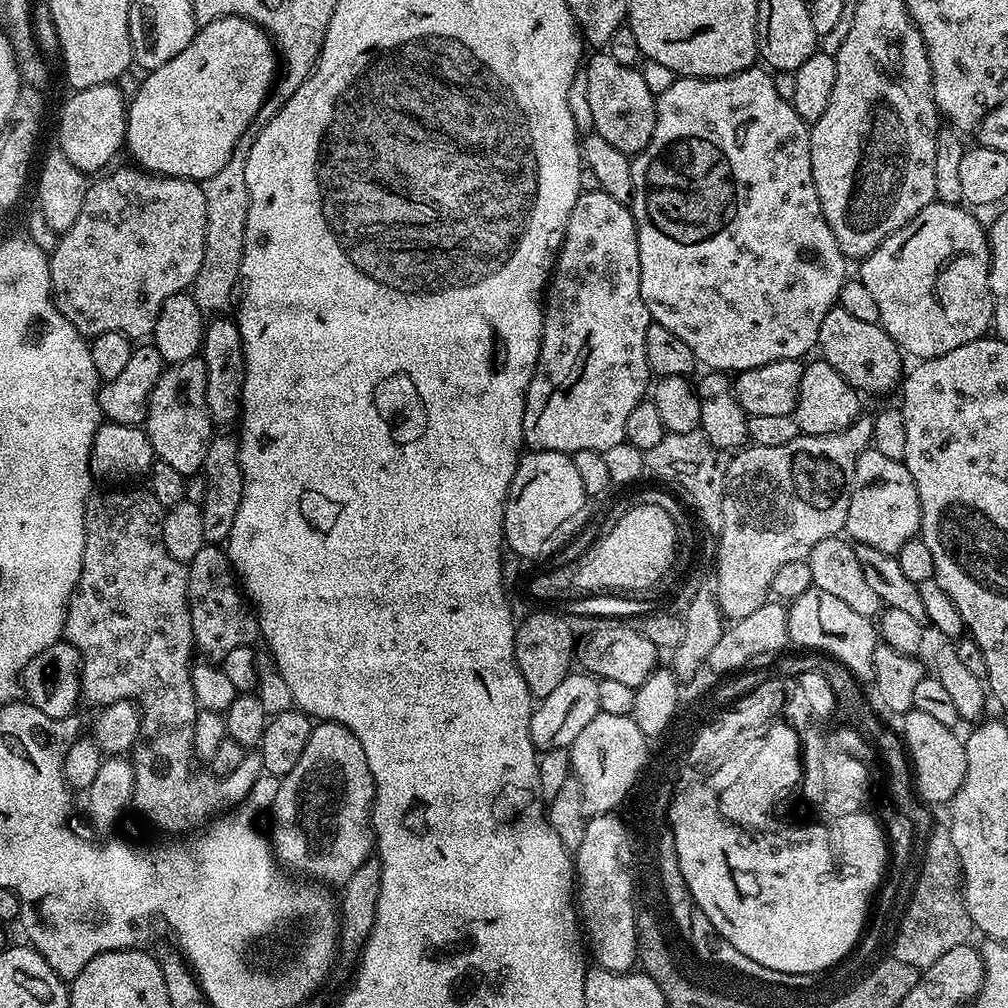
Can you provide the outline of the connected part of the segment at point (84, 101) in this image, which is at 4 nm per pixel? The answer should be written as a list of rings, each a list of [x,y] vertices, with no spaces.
[[[111,83],[73,91],[72,97],[65,102],[64,109],[60,112],[59,151],[70,158],[70,162],[74,162],[74,166],[78,166],[82,173],[96,174],[107,169],[107,164],[125,147],[128,109],[126,96],[124,100],[123,94],[116,87],[115,83]]]

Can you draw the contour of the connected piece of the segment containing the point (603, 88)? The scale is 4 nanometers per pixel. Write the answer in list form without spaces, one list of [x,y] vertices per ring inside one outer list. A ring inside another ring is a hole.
[[[596,50],[586,60],[586,90],[590,90],[590,114],[595,135],[629,154],[641,152],[650,142],[656,125],[656,97],[650,94],[639,67],[622,66],[606,50]]]

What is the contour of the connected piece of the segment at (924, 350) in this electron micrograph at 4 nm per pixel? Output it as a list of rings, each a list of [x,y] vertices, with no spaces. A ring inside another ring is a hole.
[[[930,203],[922,210],[918,210],[918,214],[914,214],[914,218],[910,218],[910,222],[906,222],[906,226],[902,226],[897,232],[890,234],[871,254],[859,261],[858,278],[862,282],[862,286],[866,286],[866,290],[870,290],[870,295],[873,296],[874,302],[878,306],[880,327],[886,330],[886,334],[890,334],[890,338],[900,347],[901,353],[908,355],[909,352],[910,355],[916,356],[917,361],[941,356],[950,350],[958,350],[958,346],[962,346],[966,342],[979,340],[987,333],[984,332],[987,328],[989,331],[990,325],[993,323],[992,302],[989,299],[990,293],[987,285],[988,265],[992,262],[992,252],[988,249],[988,233],[985,225],[980,225],[967,211],[971,212],[960,204]],[[960,276],[972,276],[972,300],[960,300]]]

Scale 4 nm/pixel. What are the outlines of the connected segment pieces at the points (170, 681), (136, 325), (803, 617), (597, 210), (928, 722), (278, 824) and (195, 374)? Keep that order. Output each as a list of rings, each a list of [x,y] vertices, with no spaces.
[[[147,490],[141,492],[100,492],[93,491],[84,503],[84,561],[80,577],[76,583],[76,590],[68,601],[68,613],[64,615],[63,639],[74,645],[80,655],[80,694],[83,703],[103,706],[113,704],[119,700],[131,700],[139,705],[140,709],[140,736],[144,748],[136,746],[131,749],[130,759],[134,770],[134,782],[136,789],[132,795],[132,804],[152,824],[157,824],[164,832],[188,832],[191,828],[199,829],[207,825],[217,814],[227,813],[229,810],[243,805],[248,795],[254,790],[254,782],[264,772],[264,763],[260,761],[259,755],[245,755],[244,761],[234,770],[230,776],[217,776],[211,771],[199,772],[197,761],[194,759],[192,747],[194,746],[194,722],[198,711],[195,698],[194,686],[191,684],[190,665],[193,663],[192,652],[194,653],[194,617],[188,609],[188,569],[179,564],[170,554],[166,554],[166,546],[162,542],[162,526],[166,509],[160,505],[158,498]]]
[[[139,166],[132,168],[120,168],[117,172],[109,171],[109,176],[101,175],[101,180],[93,179],[88,186],[86,202],[82,202],[82,211],[70,226],[70,230],[59,237],[56,249],[51,249],[48,265],[50,266],[50,282],[52,283],[52,299],[56,302],[56,309],[64,315],[66,322],[74,326],[86,338],[98,334],[110,334],[120,332],[133,342],[143,341],[151,337],[154,326],[158,322],[158,314],[162,310],[162,302],[174,294],[191,289],[194,278],[202,266],[204,247],[206,246],[206,226],[208,215],[206,214],[206,198],[204,189],[197,181],[187,180],[181,176],[158,176],[154,172],[146,172]]]
[[[811,588],[787,605],[788,638],[793,645],[839,660],[857,681],[872,680],[872,659],[878,643],[878,628],[869,617],[850,610],[842,598]]]
[[[581,192],[574,202],[574,210],[570,210],[570,218],[566,222],[564,243],[561,244],[555,265],[546,288],[546,303],[544,305],[544,333],[542,346],[538,354],[536,369],[524,399],[524,442],[529,449],[546,452],[573,453],[578,450],[594,450],[605,452],[610,446],[625,443],[626,421],[634,411],[634,406],[645,399],[650,392],[650,369],[646,358],[646,330],[653,323],[652,315],[646,310],[646,302],[642,298],[640,289],[640,259],[638,258],[638,234],[636,220],[632,217],[632,210],[628,204],[618,202],[618,198],[610,198],[605,192]]]
[[[913,708],[903,713],[904,732],[902,740],[910,757],[910,767],[914,773],[914,788],[921,800],[929,805],[947,805],[956,797],[956,792],[966,778],[966,750],[964,740],[956,737],[953,729],[942,726],[930,714]]]
[[[320,722],[313,727],[310,734],[310,742],[306,742],[306,750],[302,750],[302,758],[298,758],[298,766],[294,766],[294,770],[290,770],[290,774],[286,774],[280,780],[278,792],[273,799],[273,806],[270,809],[272,815],[272,832],[270,831],[270,843],[276,853],[276,859],[281,865],[293,864],[300,872],[305,872],[305,877],[311,878],[316,882],[323,882],[325,885],[343,886],[356,870],[358,866],[362,866],[362,862],[366,862],[374,852],[374,833],[372,830],[372,805],[376,798],[376,787],[374,786],[374,778],[370,774],[370,766],[366,762],[366,754],[362,750],[362,742],[358,742],[358,738],[354,738],[354,734],[346,726],[334,724],[331,722]]]
[[[199,355],[165,367],[150,394],[148,416],[142,427],[148,433],[156,460],[166,462],[166,466],[174,466],[174,470],[185,478],[197,475],[203,469],[214,425],[206,406],[206,366]]]

